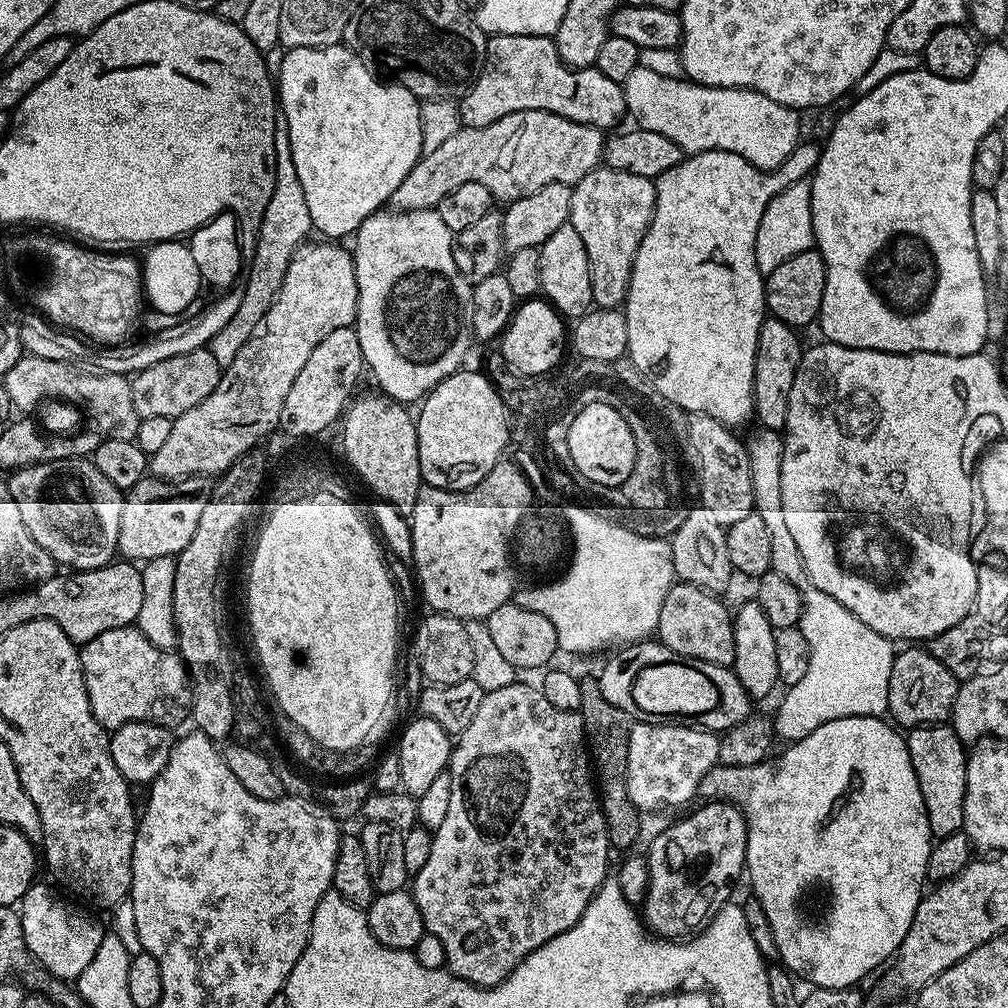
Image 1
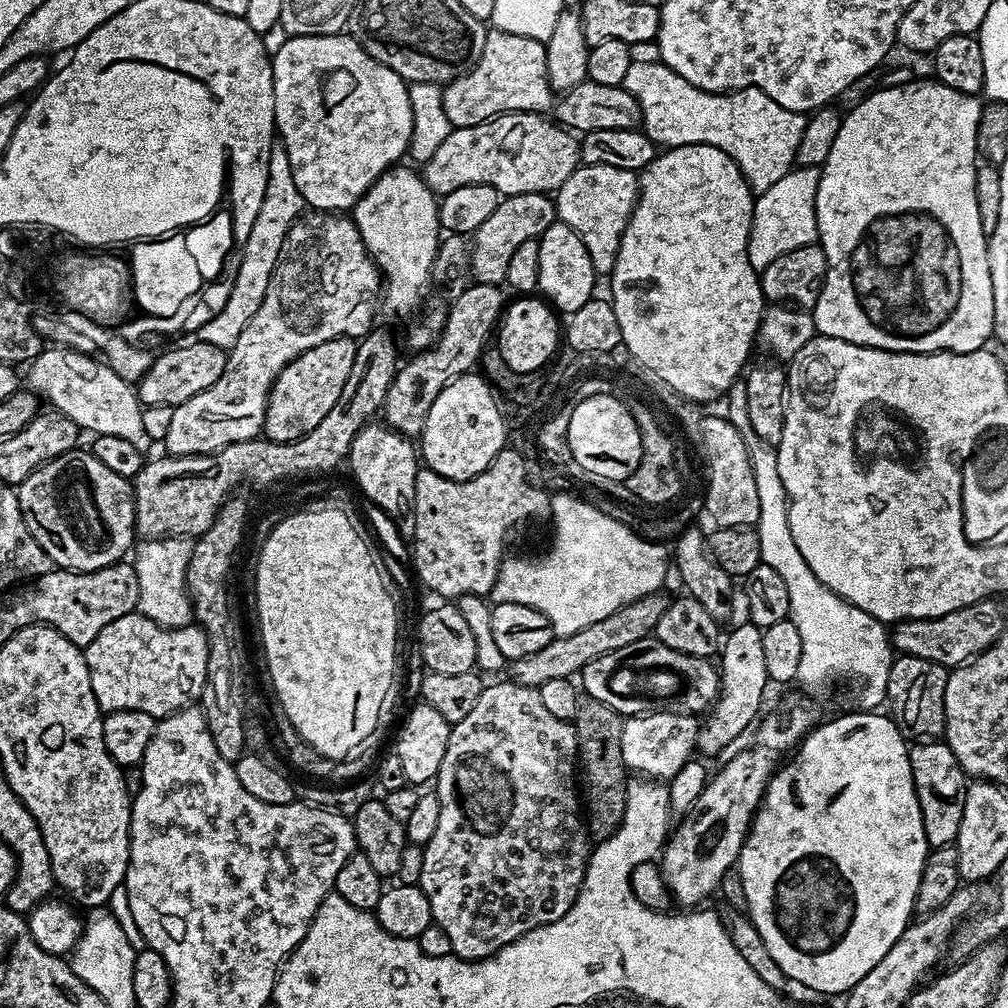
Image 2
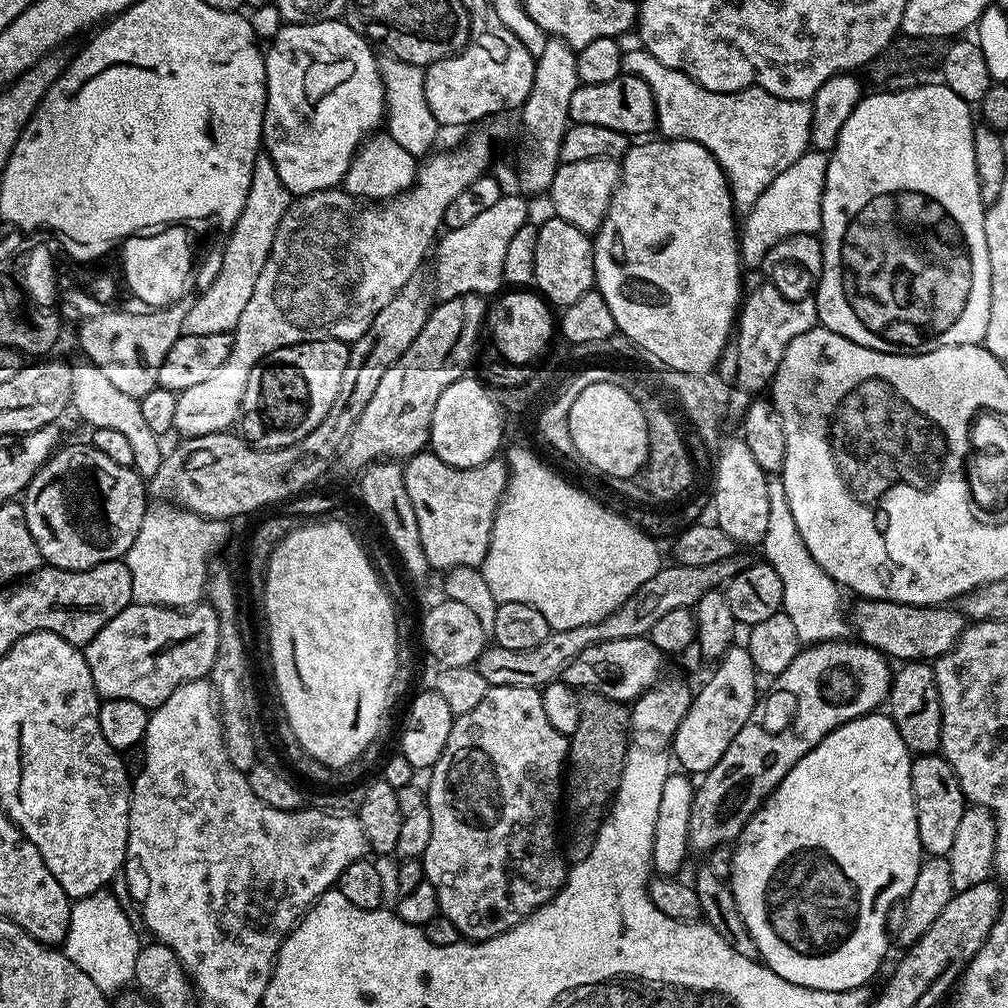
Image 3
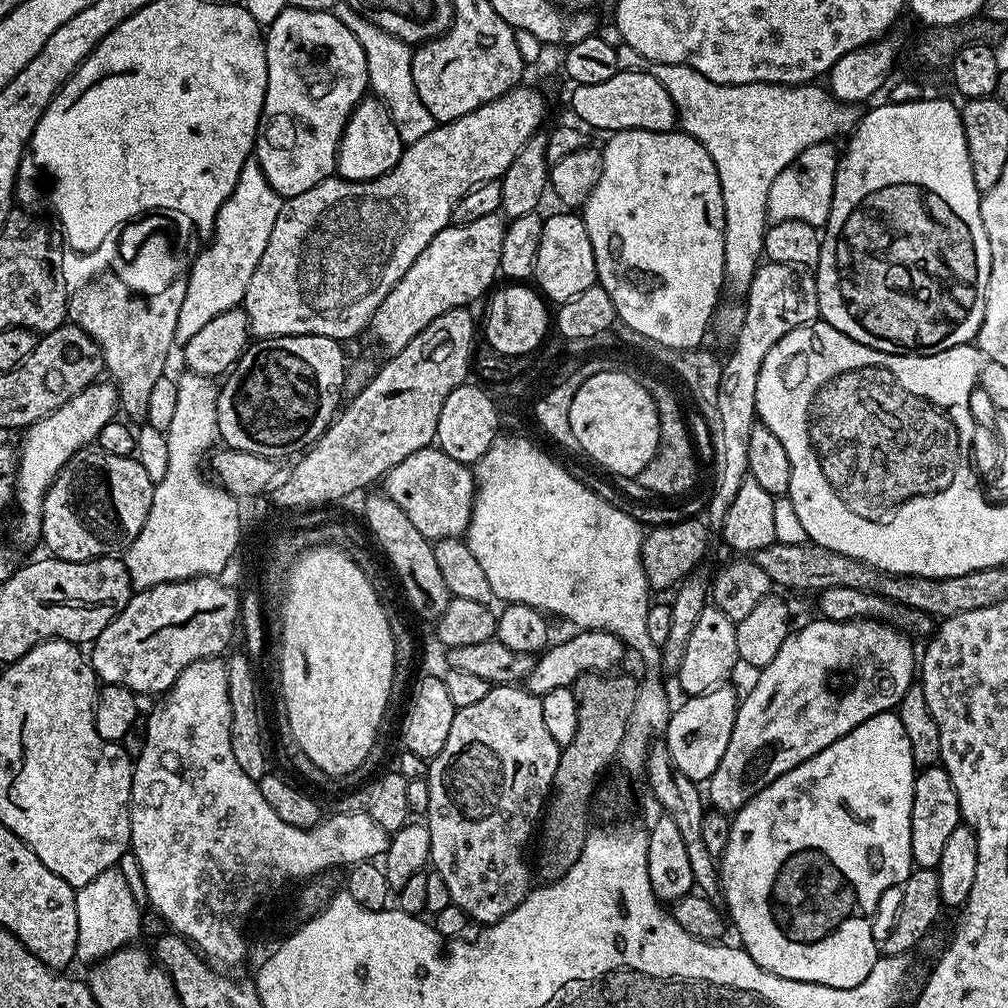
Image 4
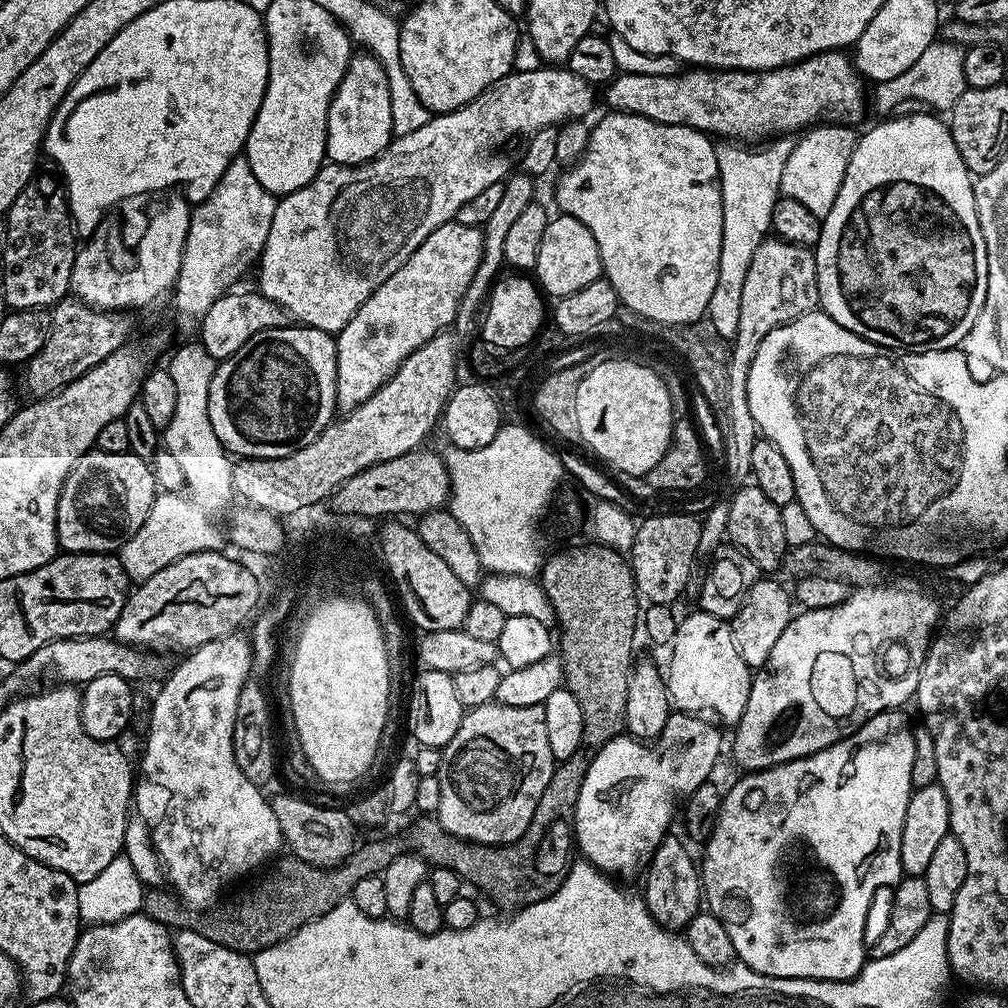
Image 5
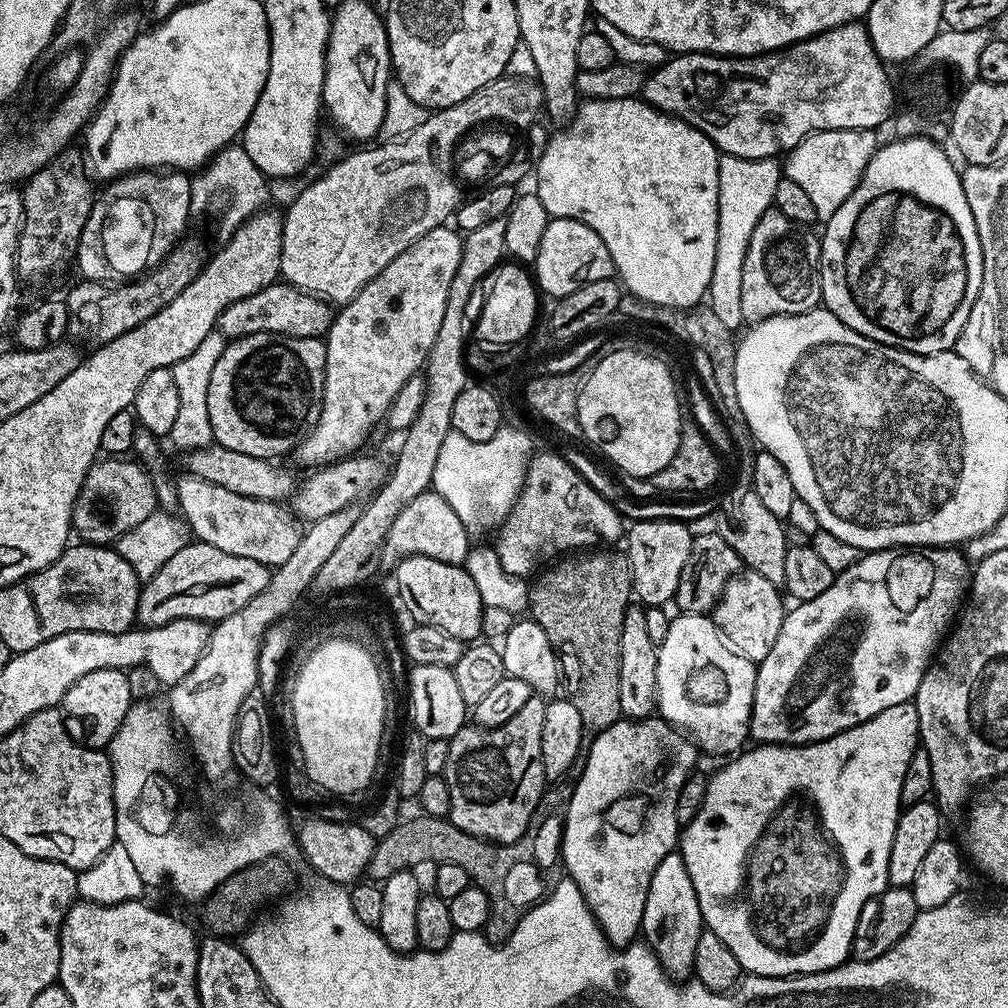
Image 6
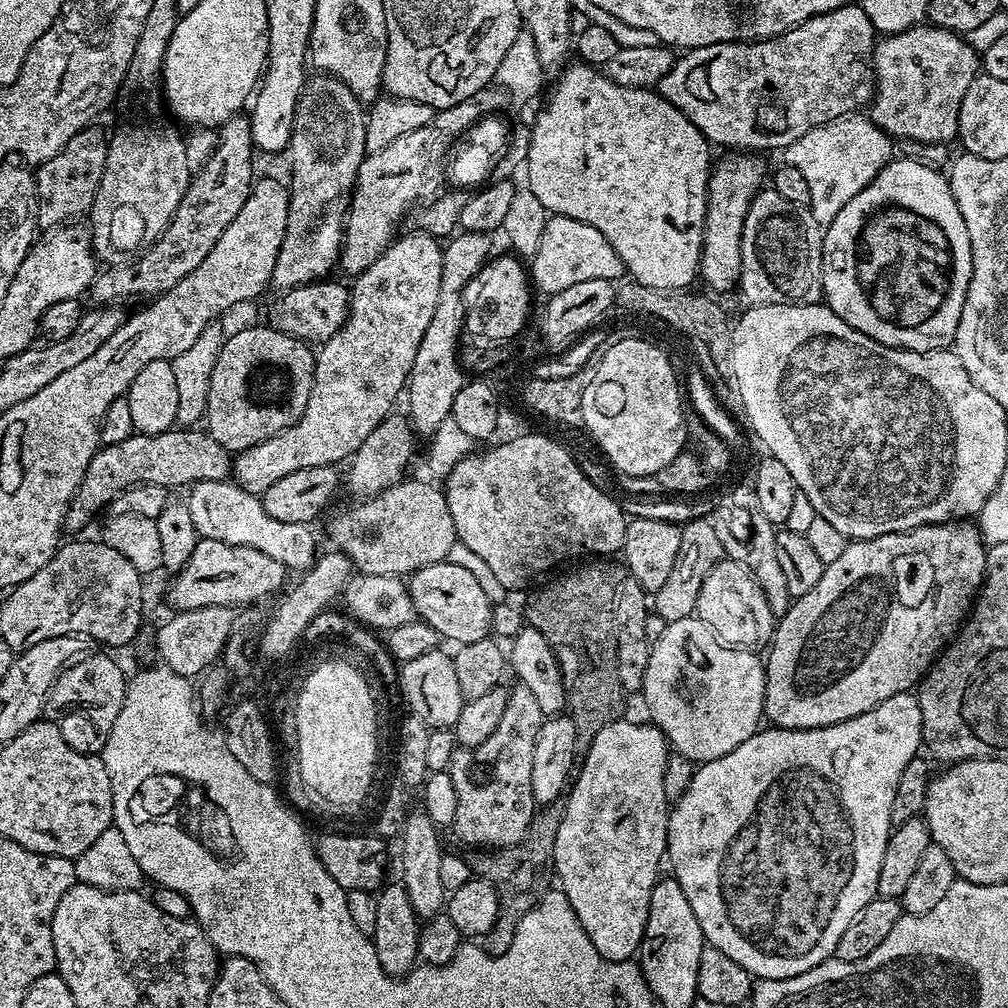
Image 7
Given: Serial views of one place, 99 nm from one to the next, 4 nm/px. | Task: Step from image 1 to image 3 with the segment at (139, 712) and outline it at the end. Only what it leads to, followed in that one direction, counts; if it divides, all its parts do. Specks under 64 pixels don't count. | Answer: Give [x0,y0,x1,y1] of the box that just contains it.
[83,602,218,710]

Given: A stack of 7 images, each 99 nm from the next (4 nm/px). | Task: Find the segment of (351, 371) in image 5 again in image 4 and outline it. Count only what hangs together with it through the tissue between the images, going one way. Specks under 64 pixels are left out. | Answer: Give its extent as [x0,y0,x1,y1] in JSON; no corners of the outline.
[370,214,505,353]

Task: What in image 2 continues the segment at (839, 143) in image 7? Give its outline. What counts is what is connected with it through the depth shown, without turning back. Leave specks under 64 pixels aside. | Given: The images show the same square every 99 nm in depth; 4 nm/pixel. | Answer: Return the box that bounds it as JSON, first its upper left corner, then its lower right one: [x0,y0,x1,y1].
[748,166,820,272]

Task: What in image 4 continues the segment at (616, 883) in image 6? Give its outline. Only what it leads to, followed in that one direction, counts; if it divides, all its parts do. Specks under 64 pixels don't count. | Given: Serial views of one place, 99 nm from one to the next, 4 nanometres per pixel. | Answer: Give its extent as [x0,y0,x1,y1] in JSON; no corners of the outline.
[666,686,738,782]

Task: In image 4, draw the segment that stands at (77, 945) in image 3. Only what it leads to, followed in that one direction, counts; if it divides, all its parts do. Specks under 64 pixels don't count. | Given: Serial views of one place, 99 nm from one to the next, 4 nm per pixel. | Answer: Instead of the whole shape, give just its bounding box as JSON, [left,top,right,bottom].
[76,867,142,964]

